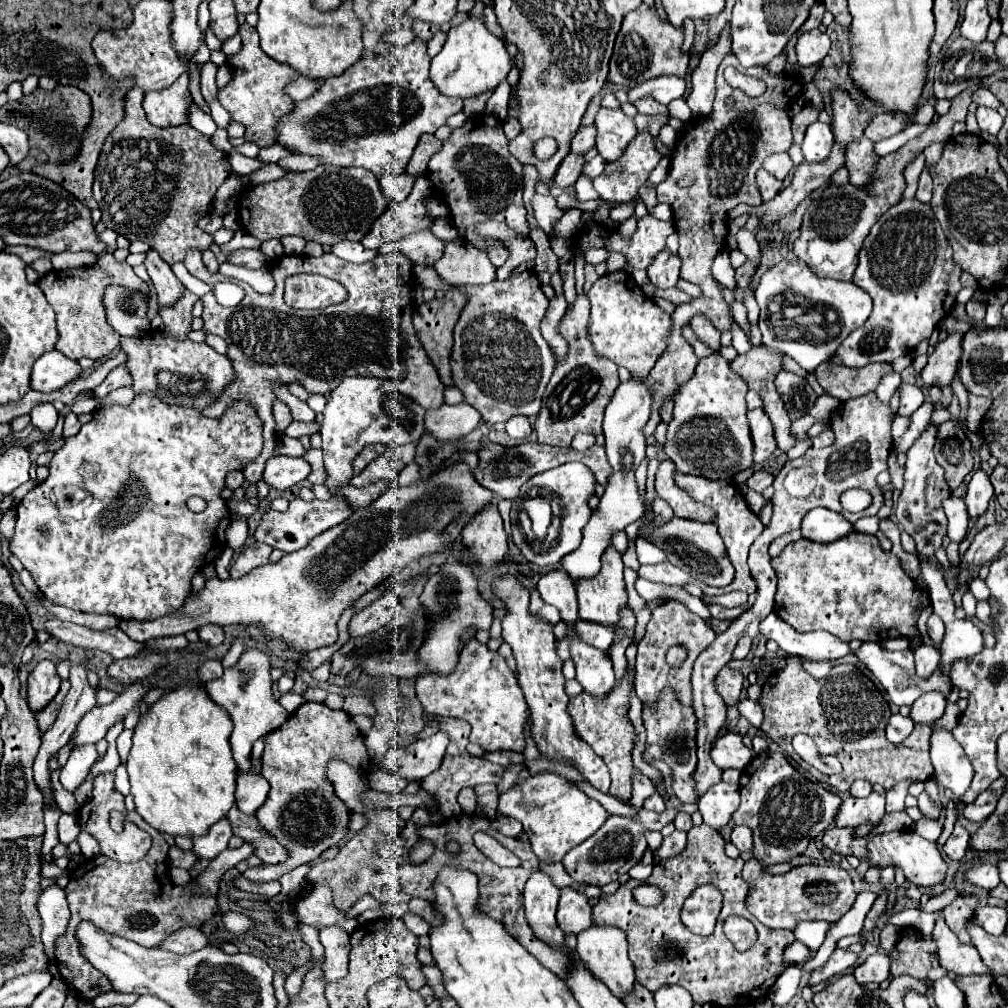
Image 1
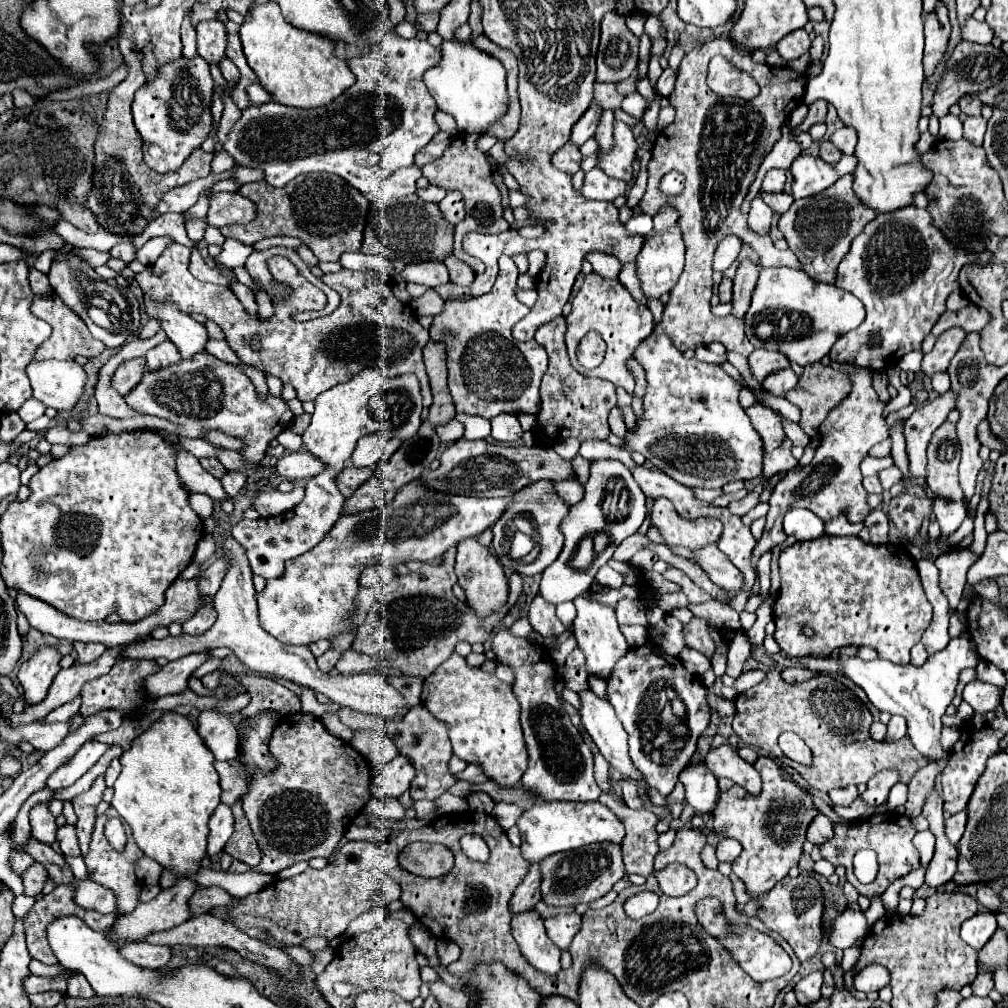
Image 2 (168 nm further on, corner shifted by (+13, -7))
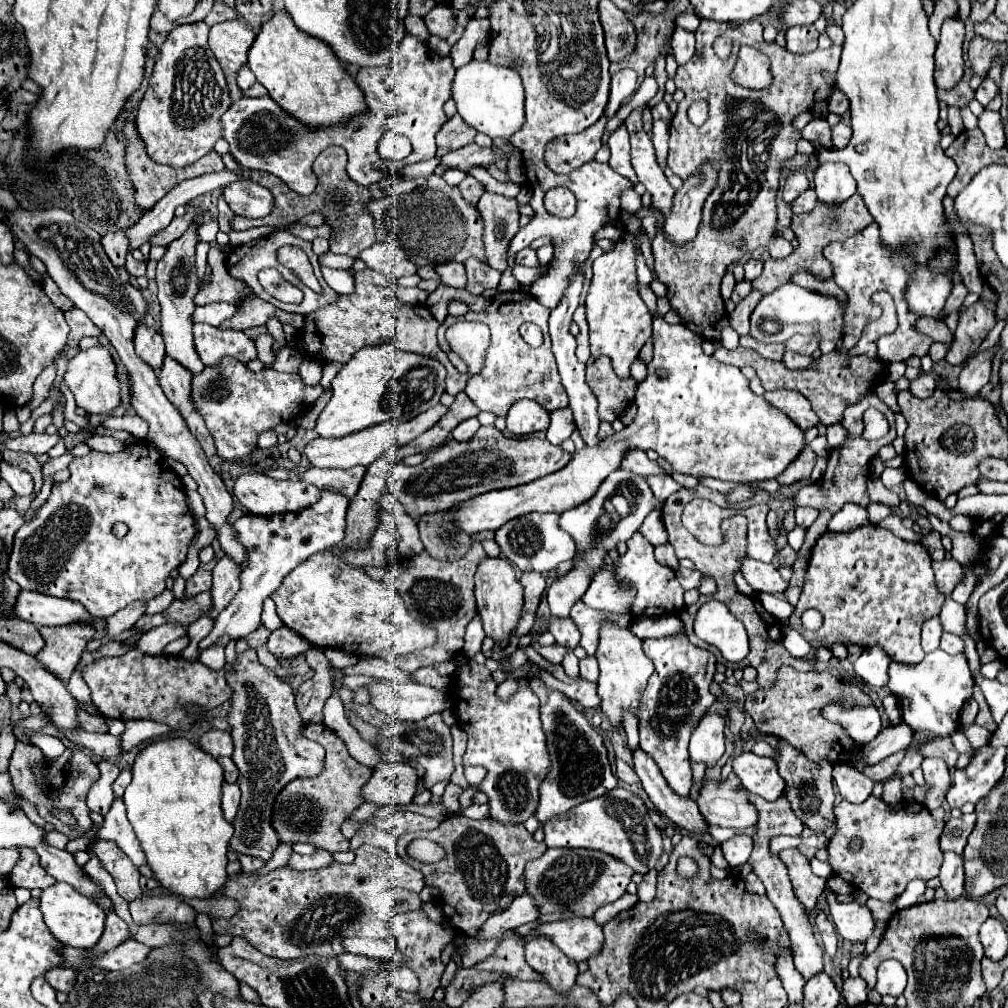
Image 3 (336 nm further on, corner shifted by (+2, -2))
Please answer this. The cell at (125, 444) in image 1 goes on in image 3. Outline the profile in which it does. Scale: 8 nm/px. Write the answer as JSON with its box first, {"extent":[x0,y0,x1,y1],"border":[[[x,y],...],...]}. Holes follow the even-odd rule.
{"extent":[9,439,197,617],"border":[[[141,439],[119,453],[91,451],[85,457],[77,457],[69,465],[69,473],[71,477],[55,483],[45,505],[17,531],[9,577],[27,591],[77,601],[95,617],[109,617],[135,601],[147,603],[161,595],[167,589],[169,573],[185,561],[197,533],[181,477],[167,465],[165,455],[147,439]],[[119,521],[129,527],[129,533],[121,539],[113,535],[113,525]]]}

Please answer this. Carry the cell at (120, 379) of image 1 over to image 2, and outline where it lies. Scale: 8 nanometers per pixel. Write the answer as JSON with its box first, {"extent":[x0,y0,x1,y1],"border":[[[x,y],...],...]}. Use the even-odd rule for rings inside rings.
{"extent":[112,356,146,396],"border":[[[144,356],[122,362],[122,364],[118,366],[114,378],[112,378],[114,388],[116,388],[122,396],[126,396],[126,392],[130,392],[130,388],[136,388],[136,386],[138,386],[138,380],[142,380],[144,366],[146,366],[146,358],[144,358]]]}

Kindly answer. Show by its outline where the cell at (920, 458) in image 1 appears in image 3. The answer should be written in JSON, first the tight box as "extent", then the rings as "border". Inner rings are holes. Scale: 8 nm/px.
{"extent":[959,347,997,399],"border":[[[997,347],[985,351],[985,353],[979,353],[975,359],[969,361],[969,365],[961,371],[959,375],[959,395],[961,399],[971,399],[971,397],[977,397],[979,389],[983,385],[989,383],[989,373],[991,373],[991,361],[993,361],[993,355],[995,355]]]}

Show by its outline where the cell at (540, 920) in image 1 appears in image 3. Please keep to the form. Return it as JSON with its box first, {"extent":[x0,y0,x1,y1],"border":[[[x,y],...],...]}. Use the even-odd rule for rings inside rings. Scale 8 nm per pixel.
{"extent":[525,937,577,991],"border":[[[547,937],[531,939],[525,943],[525,957],[527,963],[543,975],[543,981],[549,981],[549,985],[557,991],[571,989],[577,979],[577,963],[573,959],[567,959],[563,951],[551,943]]]}

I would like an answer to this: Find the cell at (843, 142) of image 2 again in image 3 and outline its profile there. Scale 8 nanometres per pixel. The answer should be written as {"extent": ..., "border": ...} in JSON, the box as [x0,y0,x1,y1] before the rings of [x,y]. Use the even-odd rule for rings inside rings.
{"extent":[833,123,851,149],"border":[[[837,123],[835,127],[833,127],[833,143],[835,143],[835,147],[839,147],[839,149],[843,149],[843,147],[847,147],[847,143],[851,141],[851,127],[849,125],[845,125],[845,123]]]}

